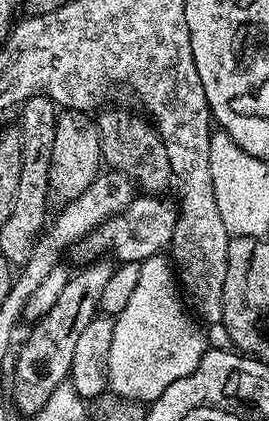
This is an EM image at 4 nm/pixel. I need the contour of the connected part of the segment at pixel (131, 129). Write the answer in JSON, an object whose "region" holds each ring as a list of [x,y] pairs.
{"region":[[[103,108],[95,120],[99,131],[101,160],[107,168],[129,176],[141,192],[148,195],[165,194],[172,183],[172,168],[165,144],[155,126],[139,112],[136,114],[126,109],[108,108]]]}

